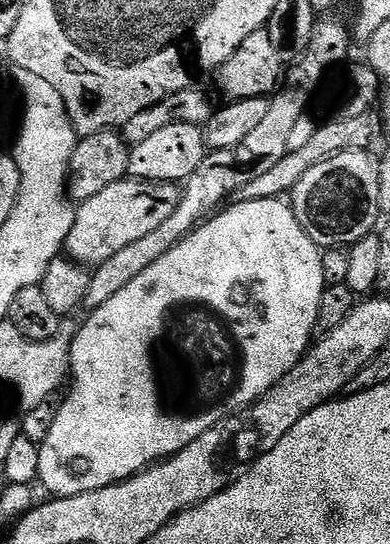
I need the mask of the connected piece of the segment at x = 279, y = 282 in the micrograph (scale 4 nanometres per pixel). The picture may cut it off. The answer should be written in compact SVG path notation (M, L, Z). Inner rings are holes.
M260 199L259 201L234 202L234 207L226 206L218 210L216 214L205 220L197 230L192 231L186 239L180 239L170 251L163 253L155 265L143 269L127 289L119 289L115 297L108 299L99 309L95 309L89 316L89 320L82 322L74 341L69 346L67 358L67 375L73 384L69 387L69 396L62 401L61 407L56 408L57 416L51 425L51 433L47 433L44 443L40 444L39 453L39 473L37 479L50 492L53 497L66 499L79 493L87 493L95 489L103 489L112 483L119 483L123 479L130 479L139 471L144 471L146 467L169 456L179 453L195 436L203 430L203 424L197 419L165 419L161 411L157 411L157 399L153 399L153 379L149 379L149 339L153 339L153 334L157 331L157 326L161 324L161 311L169 307L169 303L177 303L177 299L205 299L205 303L213 303L229 323L233 323L233 331L237 331L237 339L241 339L241 347L245 347L245 383L241 383L241 395L237 395L237 403L242 409L248 408L249 404L256 403L280 381L288 371L305 356L306 351L311 346L311 340L315 335L317 325L317 314L319 313L319 297L325 292L327 286L325 274L323 273L323 261L321 260L322 248L318 247L311 237L297 223L297 218L292 206L283 205L281 199Z

